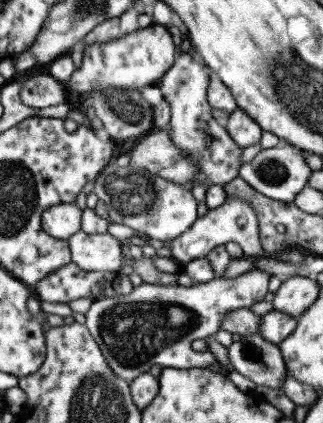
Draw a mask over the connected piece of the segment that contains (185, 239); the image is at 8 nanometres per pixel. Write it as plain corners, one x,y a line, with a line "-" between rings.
225,197
223,203
213,209
207,209
206,213
193,221
191,227
178,237
169,240
170,257
183,267
193,259
205,258
205,255
214,247
233,242
241,247
245,257
255,259
263,257
264,251
259,243
259,228
257,228
257,216
247,200
239,197

